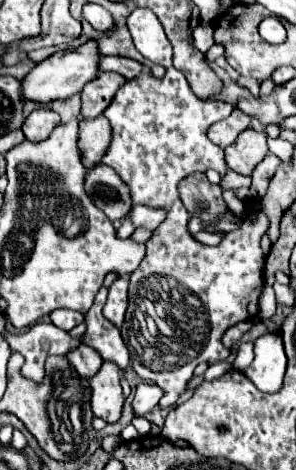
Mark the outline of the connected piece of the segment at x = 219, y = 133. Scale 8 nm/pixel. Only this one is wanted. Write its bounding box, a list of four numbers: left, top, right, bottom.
[207,110,251,148]

